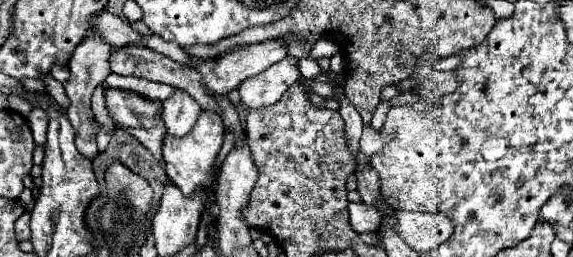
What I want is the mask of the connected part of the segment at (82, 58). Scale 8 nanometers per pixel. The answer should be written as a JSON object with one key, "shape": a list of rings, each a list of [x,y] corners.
{"shape":[[[93,32],[89,34],[83,44],[79,44],[79,48],[73,52],[71,60],[69,60],[69,74],[71,78],[63,84],[65,86],[65,92],[71,100],[71,106],[69,106],[69,122],[71,126],[75,128],[75,146],[81,148],[81,154],[85,158],[95,158],[97,156],[97,144],[95,144],[95,136],[97,136],[97,120],[91,112],[91,96],[95,92],[97,86],[101,86],[105,82],[105,78],[111,74],[111,68],[109,68],[109,58],[113,54],[113,46],[109,42],[105,42],[101,38],[99,32]]]}

